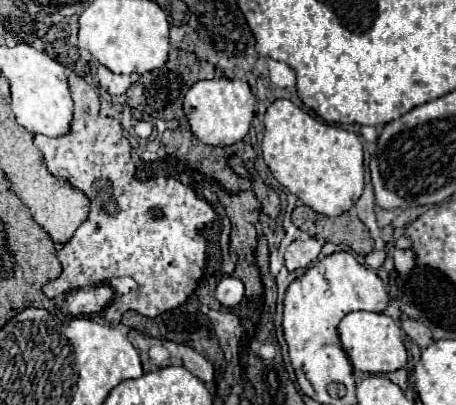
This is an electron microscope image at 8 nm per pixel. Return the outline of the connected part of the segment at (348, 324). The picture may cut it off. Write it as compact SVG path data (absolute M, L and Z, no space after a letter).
M352 311L348 313L340 325L338 335L342 347L352 361L352 367L362 373L390 373L400 367L406 367L406 347L402 343L398 323L384 315L384 313L370 313L370 311Z

